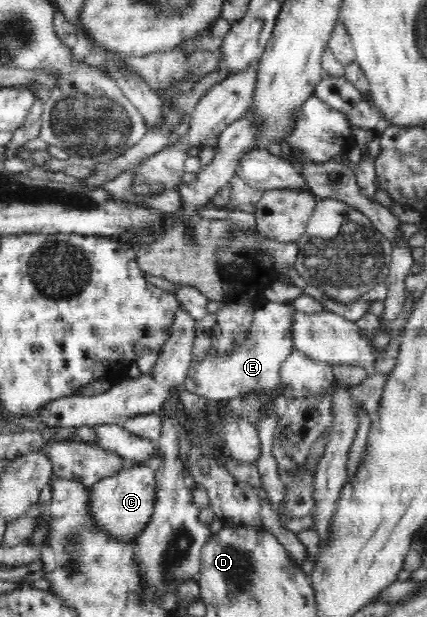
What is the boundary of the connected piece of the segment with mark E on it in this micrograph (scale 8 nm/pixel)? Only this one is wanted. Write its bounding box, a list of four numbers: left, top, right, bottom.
[181,301,295,402]

